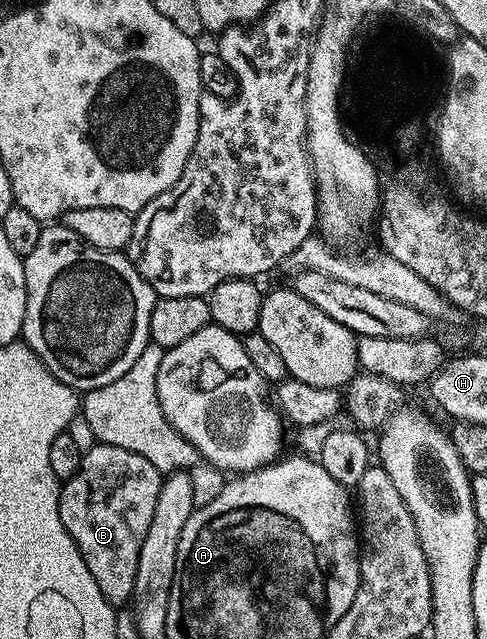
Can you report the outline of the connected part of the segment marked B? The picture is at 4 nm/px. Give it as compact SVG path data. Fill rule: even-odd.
M96 443L82 453L78 471L61 484L58 515L62 515L62 527L66 527L70 539L74 539L82 559L86 559L86 567L90 567L90 575L94 575L94 583L102 587L102 595L106 595L113 607L123 606L132 596L138 555L142 551L146 531L150 531L154 509L158 507L161 480L162 474L154 467L154 463L150 463L150 459L142 459L142 455L126 451L126 447Z

